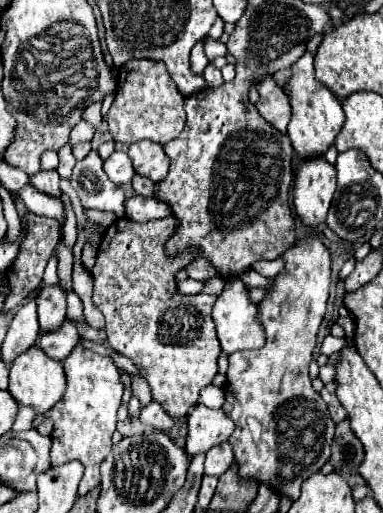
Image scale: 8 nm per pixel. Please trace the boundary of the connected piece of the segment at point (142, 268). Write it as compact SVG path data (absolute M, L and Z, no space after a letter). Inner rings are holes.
M169 215L165 219L157 219L151 223L135 223L129 217L117 219L105 233L99 245L97 263L91 269L93 277L93 303L105 317L107 343L111 349L129 357L139 373L147 379L153 401L163 405L163 409L173 417L185 417L191 407L199 401L199 391L207 387L217 375L217 357L221 353L221 345L215 333L215 323L211 319L211 309L217 301L217 295L181 295L175 287L175 273L191 263L191 255L171 259L165 255L163 245L167 237L175 231L175 217Z

